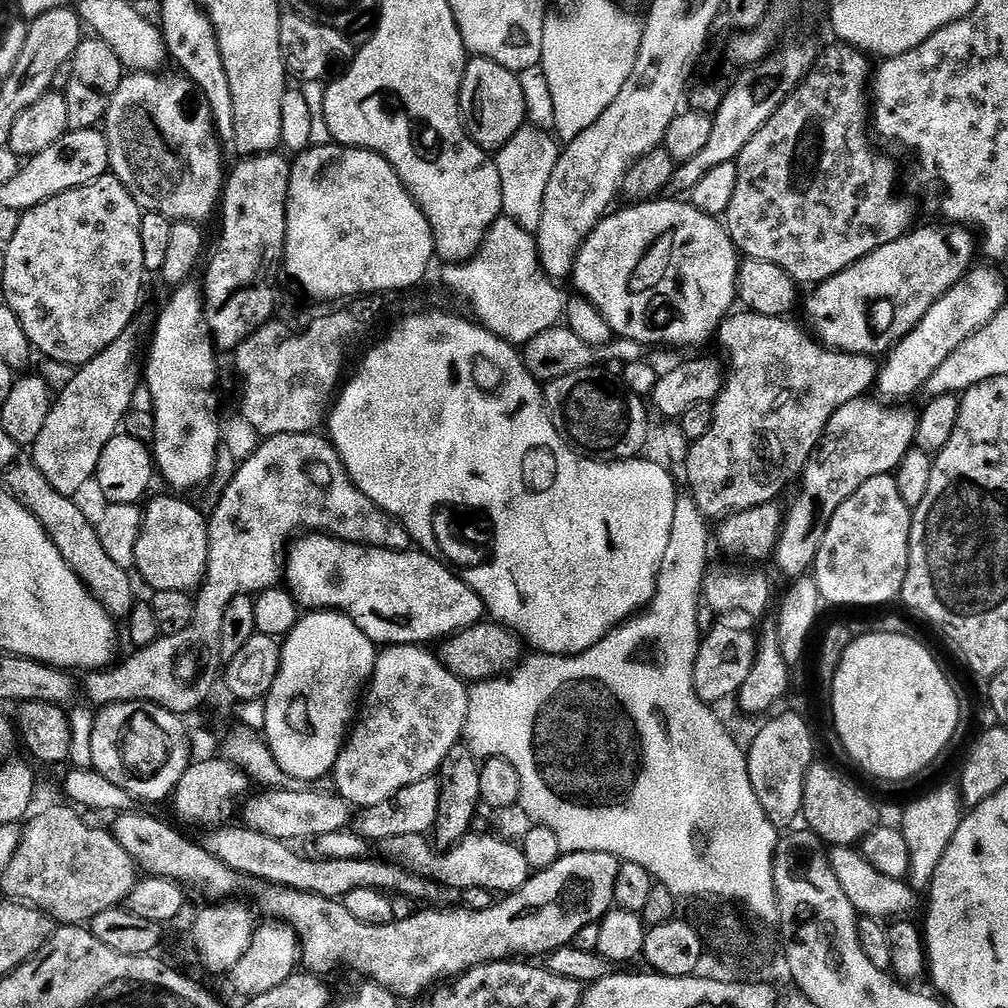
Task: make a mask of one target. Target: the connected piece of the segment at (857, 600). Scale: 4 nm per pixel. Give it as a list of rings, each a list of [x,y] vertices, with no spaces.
[[[895,475],[871,478],[830,520],[814,565],[814,581],[825,605],[876,608],[899,597],[908,573],[913,509],[902,500]]]

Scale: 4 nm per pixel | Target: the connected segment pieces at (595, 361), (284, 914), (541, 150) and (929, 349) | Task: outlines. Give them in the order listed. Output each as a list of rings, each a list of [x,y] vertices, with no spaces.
[[[557,326],[550,328],[542,334],[538,334],[528,344],[523,345],[522,355],[524,357],[524,365],[526,370],[530,370],[530,374],[534,379],[543,382],[545,385],[554,382],[558,378],[570,378],[570,374],[578,374],[579,372],[586,372],[595,369],[597,366],[604,366],[600,364],[617,364],[623,366],[626,364],[637,364],[646,356],[645,345],[640,344],[637,340],[626,340],[623,338],[613,339],[611,343],[596,347],[594,345],[587,345],[582,342],[582,338],[578,334],[571,331],[568,326]]]
[[[570,852],[561,855],[558,862],[554,862],[554,866],[549,868],[541,868],[535,874],[529,875],[527,882],[517,892],[509,892],[503,897],[501,904],[496,904],[493,908],[484,908],[481,912],[471,912],[468,908],[458,908],[454,912],[424,912],[424,910],[417,911],[416,915],[410,917],[407,922],[398,922],[393,920],[392,923],[386,926],[370,926],[366,922],[358,922],[358,918],[353,918],[350,910],[346,910],[346,906],[340,900],[331,900],[330,898],[322,898],[314,894],[306,894],[299,892],[293,888],[279,888],[277,884],[269,884],[263,890],[264,893],[260,896],[260,904],[264,907],[265,917],[278,920],[281,923],[289,924],[297,936],[300,938],[300,949],[302,951],[302,964],[307,971],[313,974],[325,974],[324,972],[332,972],[339,964],[345,964],[348,968],[354,968],[358,972],[362,972],[364,977],[369,978],[375,984],[381,984],[387,992],[391,992],[397,998],[403,998],[405,1001],[412,1000],[415,996],[420,996],[428,987],[431,989],[443,976],[447,978],[455,978],[463,976],[469,968],[476,968],[479,964],[490,964],[494,960],[506,960],[513,954],[512,952],[521,952],[521,957],[536,958],[541,954],[547,954],[558,950],[559,948],[566,948],[571,945],[574,934],[578,934],[578,930],[583,930],[584,927],[591,924],[599,924],[604,919],[607,912],[611,912],[616,899],[614,898],[614,882],[618,882],[618,870],[620,869],[621,861],[616,856],[610,854],[602,854],[601,852]]]
[[[528,124],[495,155],[502,181],[503,215],[530,233],[534,234],[541,226],[546,189],[561,151],[557,139],[551,133]]]
[[[975,267],[951,288],[926,312],[925,318],[906,336],[895,345],[885,359],[886,364],[879,369],[876,381],[876,390],[881,396],[890,400],[902,400],[912,395],[914,397],[922,390],[923,386],[932,377],[932,374],[942,366],[946,358],[968,338],[988,325],[1001,311],[1006,300],[1006,288],[1003,280],[986,268]]]

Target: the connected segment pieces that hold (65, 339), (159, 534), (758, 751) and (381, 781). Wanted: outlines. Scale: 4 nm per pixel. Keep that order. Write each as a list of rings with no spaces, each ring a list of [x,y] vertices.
[[[111,174],[98,177],[96,181],[81,188],[66,190],[65,193],[58,194],[57,197],[50,198],[48,201],[42,202],[41,205],[25,211],[19,217],[21,220],[17,222],[16,229],[13,230],[12,237],[8,240],[8,245],[3,249],[6,254],[6,282],[2,286],[3,303],[10,310],[14,310],[18,322],[22,322],[22,330],[26,330],[26,338],[30,338],[33,349],[39,355],[41,352],[46,359],[53,360],[56,364],[79,366],[90,362],[98,354],[102,354],[121,334],[133,327],[131,325],[132,319],[135,318],[136,311],[140,308],[140,291],[144,288],[144,278],[146,278],[143,264],[142,230],[140,228],[141,217],[142,210],[138,206],[138,202],[134,202],[130,190],[126,190],[126,186],[122,186],[119,178]]]
[[[176,494],[168,495],[172,496],[154,497],[155,495],[153,495],[151,499],[149,499],[147,503],[143,505],[142,511],[144,514],[144,521],[142,522],[140,533],[138,534],[138,546],[134,546],[134,558],[136,559],[135,571],[137,573],[140,572],[141,578],[144,579],[150,587],[152,587],[151,591],[153,593],[158,593],[162,590],[182,590],[183,592],[192,592],[193,590],[199,589],[200,585],[203,584],[204,575],[208,569],[208,555],[210,554],[210,534],[208,533],[208,521],[206,519],[205,513],[200,513],[199,510],[196,509],[190,501],[188,501],[188,498],[181,498]]]
[[[787,710],[775,716],[768,718],[773,720],[763,721],[765,724],[757,730],[752,745],[747,745],[748,773],[758,806],[766,810],[766,818],[770,818],[777,830],[788,830],[784,828],[790,827],[795,820],[799,821],[804,811],[806,774],[814,763],[812,755],[816,752],[816,744],[805,717]]]
[[[393,644],[376,657],[372,679],[358,708],[358,722],[353,723],[350,735],[344,741],[334,769],[336,792],[357,809],[378,806],[398,790],[427,776],[439,773],[446,754],[461,743],[468,717],[469,689],[440,661],[435,651],[414,644]]]

